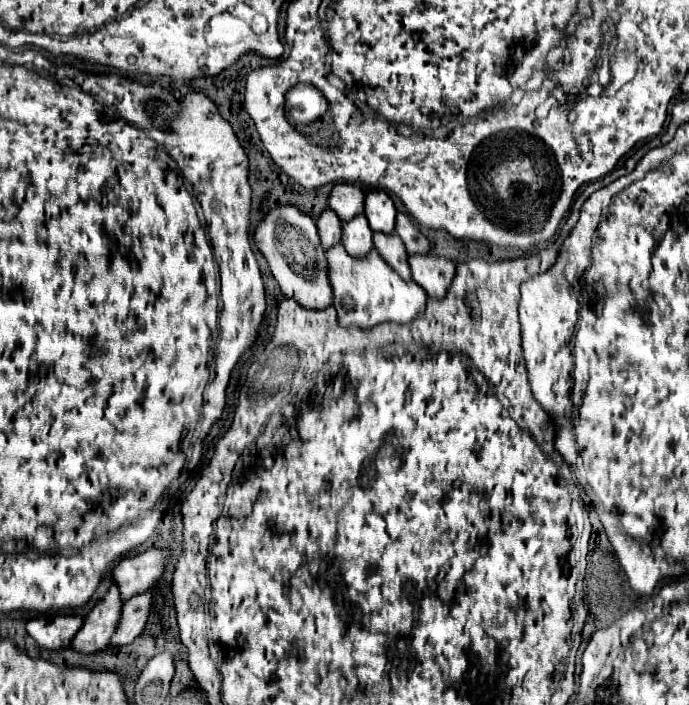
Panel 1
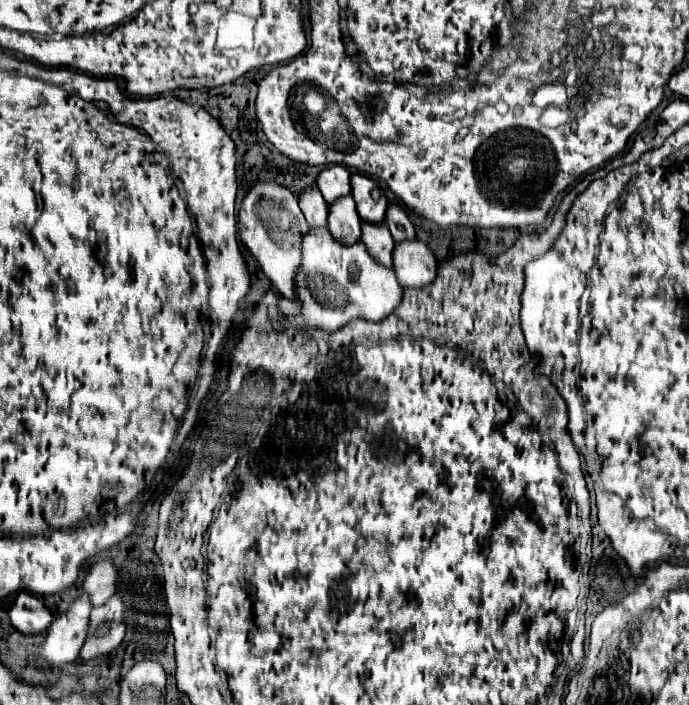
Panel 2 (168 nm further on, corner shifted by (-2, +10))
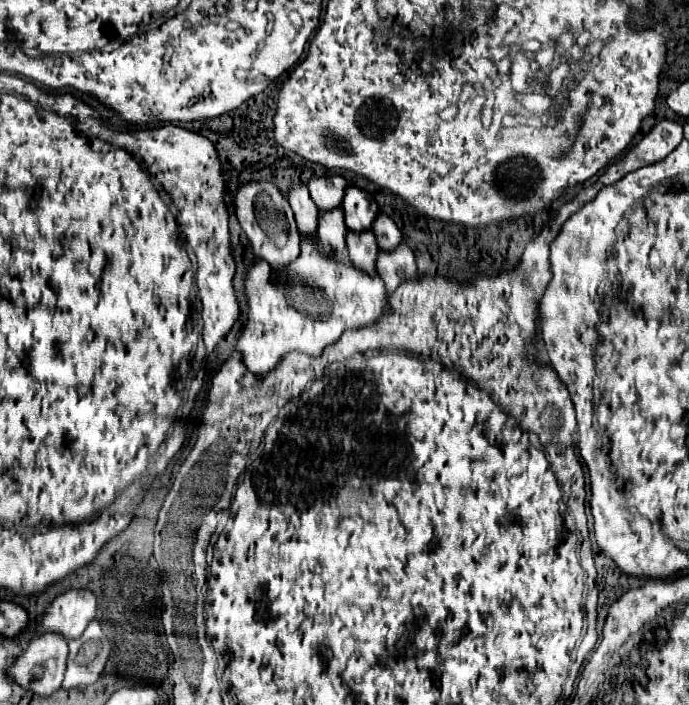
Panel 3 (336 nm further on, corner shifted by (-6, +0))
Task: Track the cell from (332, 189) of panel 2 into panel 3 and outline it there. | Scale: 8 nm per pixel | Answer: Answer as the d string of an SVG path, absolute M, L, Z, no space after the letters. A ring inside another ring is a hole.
M339 174L335 176L321 176L321 178L313 178L309 180L307 188L311 192L313 202L317 204L317 208L321 212L325 210L333 210L339 208L343 204L345 198L345 190L347 190L347 180Z

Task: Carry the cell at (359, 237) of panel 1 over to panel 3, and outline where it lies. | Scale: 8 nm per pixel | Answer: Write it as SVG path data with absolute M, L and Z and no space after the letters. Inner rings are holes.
M341 208L323 212L319 216L319 228L317 228L317 240L325 254L333 256L333 252L345 252L347 250L347 226L345 226L345 214Z

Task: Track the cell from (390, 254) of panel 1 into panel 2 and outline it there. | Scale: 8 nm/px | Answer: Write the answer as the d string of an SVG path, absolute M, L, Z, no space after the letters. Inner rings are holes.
M383 222L381 224L361 224L361 244L369 248L369 254L379 264L385 264L387 268L393 266L391 254L393 254L395 242Z

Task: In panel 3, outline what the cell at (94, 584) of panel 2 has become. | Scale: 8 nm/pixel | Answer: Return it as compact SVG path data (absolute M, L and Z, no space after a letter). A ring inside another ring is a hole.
M67 590L53 600L39 620L39 634L59 632L67 638L79 638L87 624L97 616L97 598L91 590Z

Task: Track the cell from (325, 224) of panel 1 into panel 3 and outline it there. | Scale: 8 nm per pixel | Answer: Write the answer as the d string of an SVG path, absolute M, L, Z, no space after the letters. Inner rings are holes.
M291 186L287 198L289 198L289 204L291 204L293 212L295 212L299 232L303 236L307 236L307 238L315 238L317 236L319 210L317 210L315 202L311 200L307 186Z

